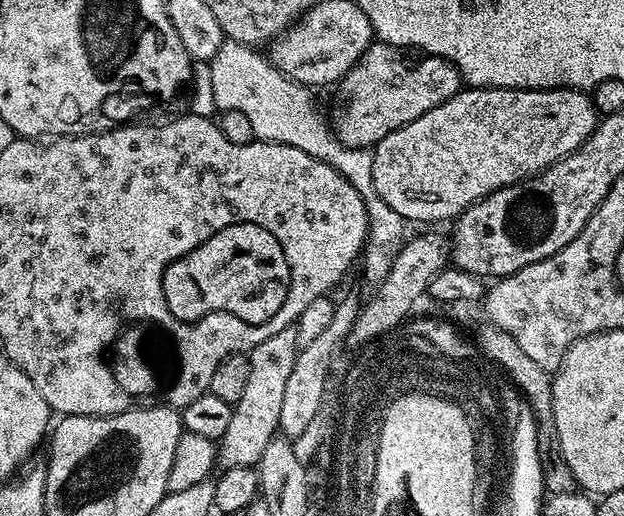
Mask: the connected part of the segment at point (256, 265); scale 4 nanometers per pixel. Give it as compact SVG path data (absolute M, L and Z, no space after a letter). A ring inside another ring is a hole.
M250 222L228 225L215 232L191 253L173 261L165 270L161 281L162 303L166 313L177 322L197 322L205 315L217 311L238 316L249 324L265 323L282 307L290 288L290 265L283 255L282 245L271 232Z

